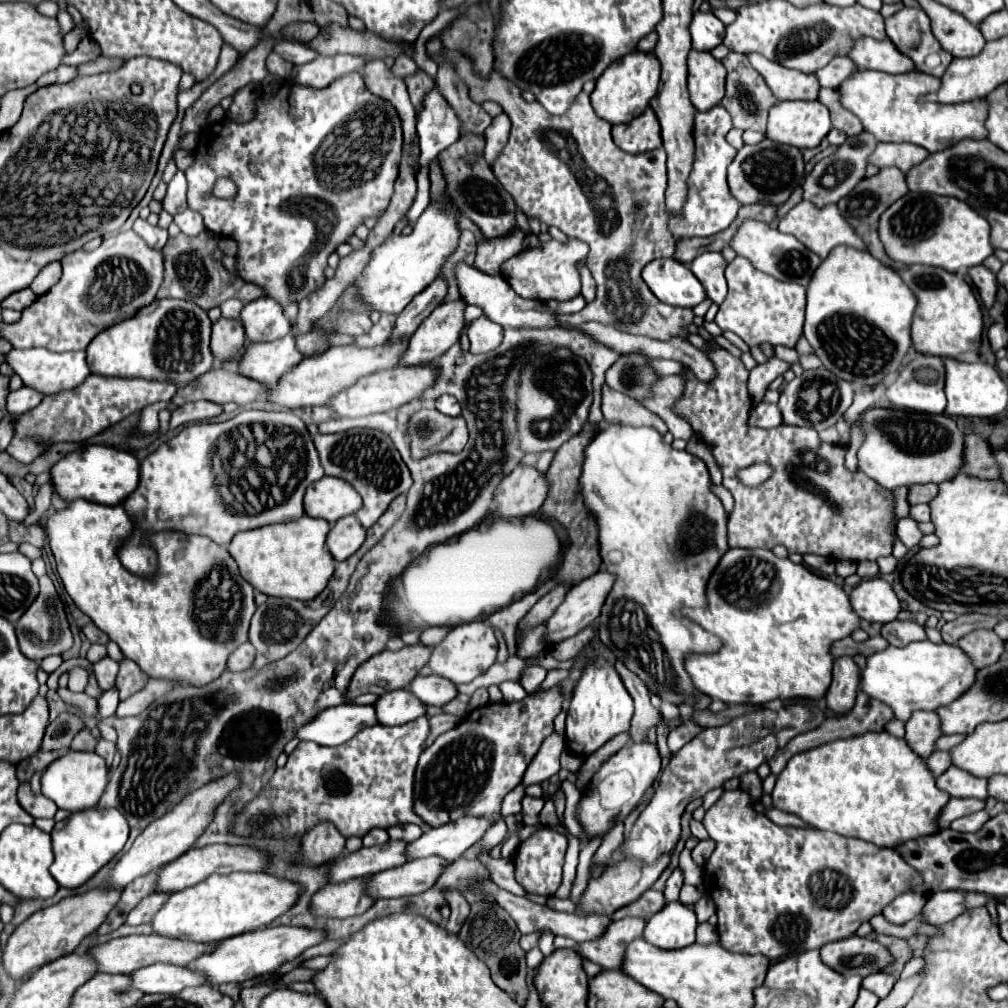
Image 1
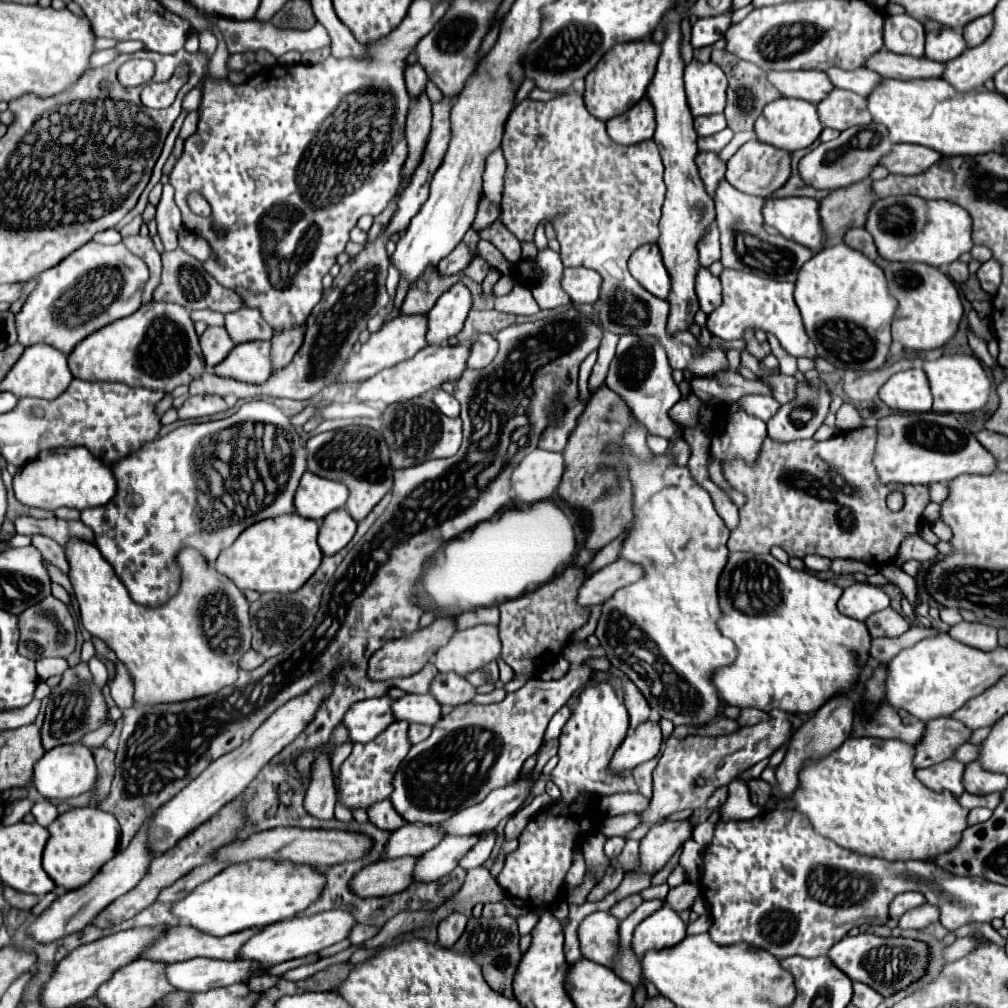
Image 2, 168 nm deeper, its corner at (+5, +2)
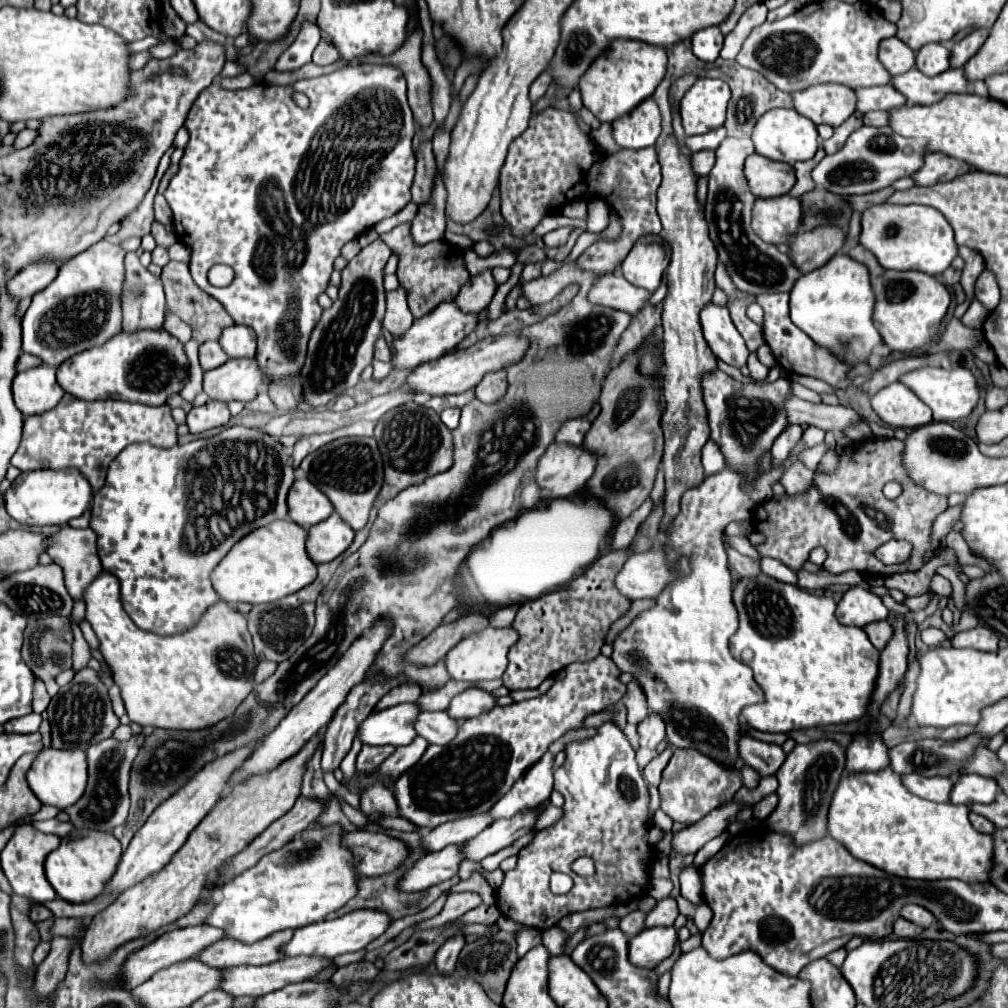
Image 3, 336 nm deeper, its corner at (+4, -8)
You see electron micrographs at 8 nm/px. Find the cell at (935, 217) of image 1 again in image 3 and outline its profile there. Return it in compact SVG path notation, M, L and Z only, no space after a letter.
M879 204L863 212L859 242L879 260L883 268L891 270L921 270L931 276L939 276L951 260L957 256L957 244L953 240L953 230L931 206L899 206L899 204Z

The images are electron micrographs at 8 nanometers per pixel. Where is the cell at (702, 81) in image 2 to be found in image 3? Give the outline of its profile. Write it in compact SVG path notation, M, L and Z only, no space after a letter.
M699 78L681 100L685 136L705 134L723 126L731 90L723 80Z

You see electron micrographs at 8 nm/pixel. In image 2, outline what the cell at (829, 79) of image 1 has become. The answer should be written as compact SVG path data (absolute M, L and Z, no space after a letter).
M828 68L826 70L830 82L836 88L842 90L850 90L856 92L860 96L870 94L870 90L874 90L874 86L878 86L878 82L882 82L880 74L868 70L868 68L858 68L858 70L844 70L844 68Z

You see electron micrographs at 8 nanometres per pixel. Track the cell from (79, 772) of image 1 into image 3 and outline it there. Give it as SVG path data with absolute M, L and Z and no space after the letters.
M43 748L33 760L31 768L27 770L27 782L33 794L41 800L41 804L49 804L59 810L65 810L67 806L75 804L75 800L79 800L79 796L83 796L85 792L85 784L87 784L85 752L83 750Z

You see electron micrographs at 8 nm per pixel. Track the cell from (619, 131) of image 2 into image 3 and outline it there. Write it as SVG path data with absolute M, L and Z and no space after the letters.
M653 98L643 100L637 108L617 118L613 124L613 136L621 148L647 148L655 146L661 132L661 114Z

